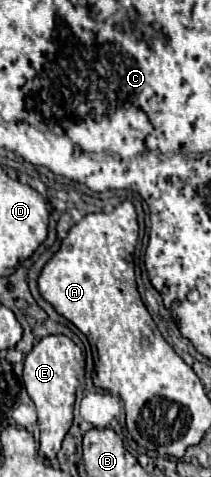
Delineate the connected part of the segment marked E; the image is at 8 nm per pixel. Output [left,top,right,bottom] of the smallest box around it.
[22,336,84,460]

